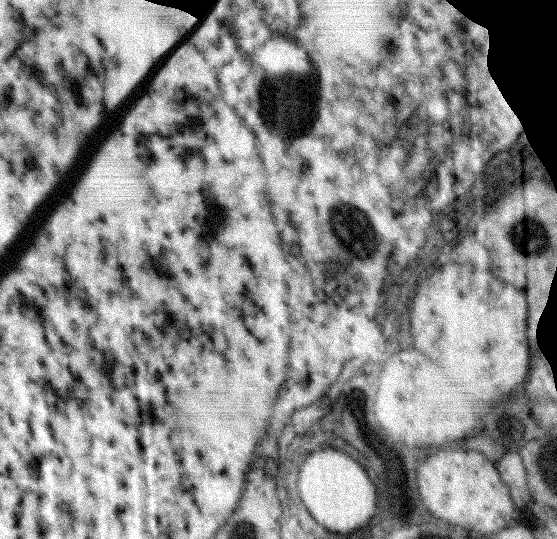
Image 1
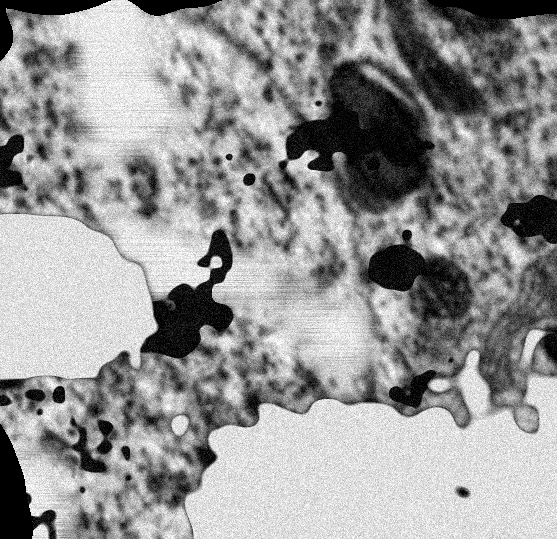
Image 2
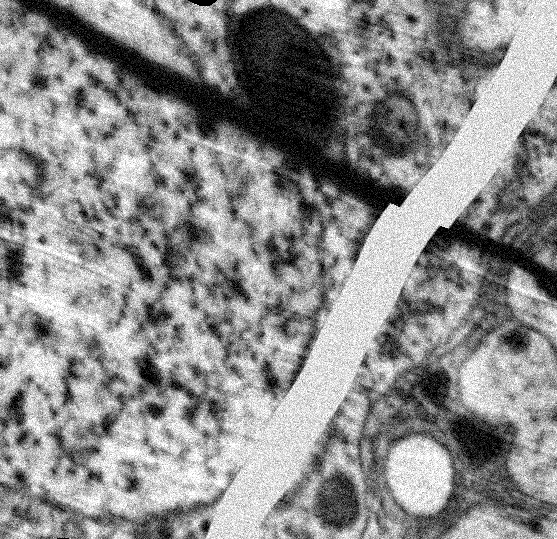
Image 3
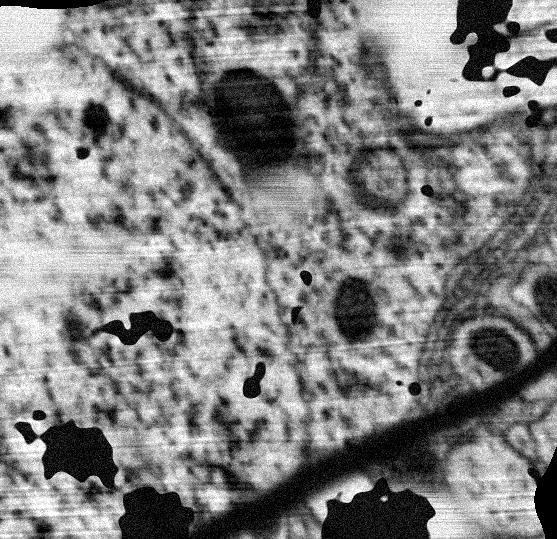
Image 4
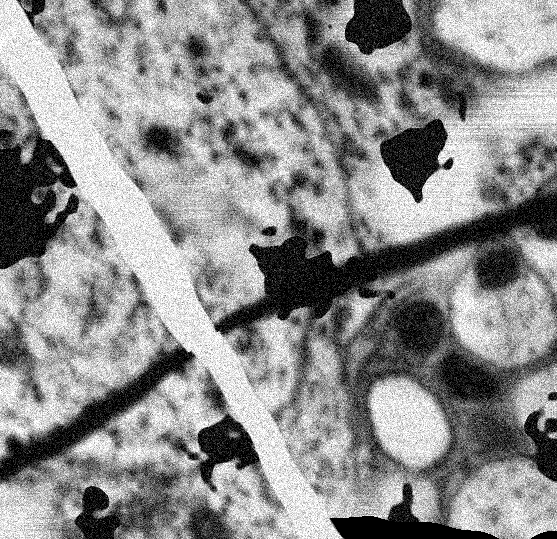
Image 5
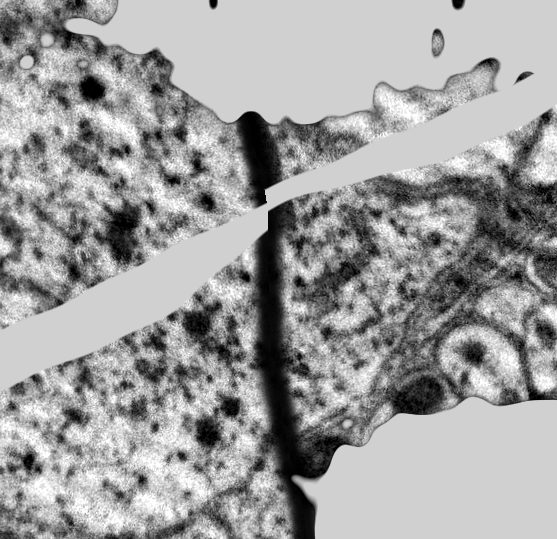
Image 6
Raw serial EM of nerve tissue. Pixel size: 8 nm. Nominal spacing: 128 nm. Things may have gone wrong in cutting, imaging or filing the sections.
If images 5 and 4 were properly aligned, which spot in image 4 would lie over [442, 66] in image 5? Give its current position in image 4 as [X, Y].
[356, 156]

